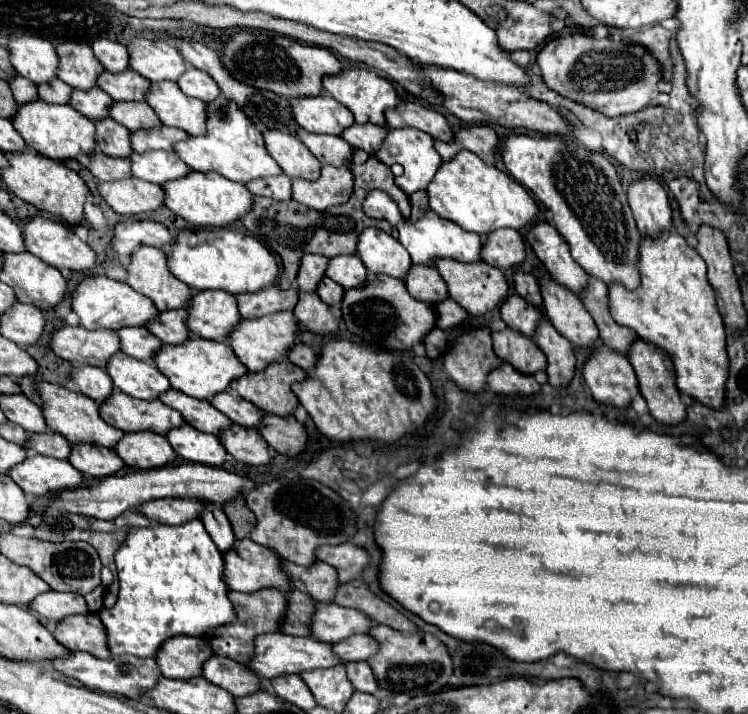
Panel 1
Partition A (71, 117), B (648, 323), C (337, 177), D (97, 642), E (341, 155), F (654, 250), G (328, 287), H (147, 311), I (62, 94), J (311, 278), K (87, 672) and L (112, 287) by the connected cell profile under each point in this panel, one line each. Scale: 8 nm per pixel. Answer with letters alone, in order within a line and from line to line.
A
B F
C
D
E
G
H L
I
J
K

